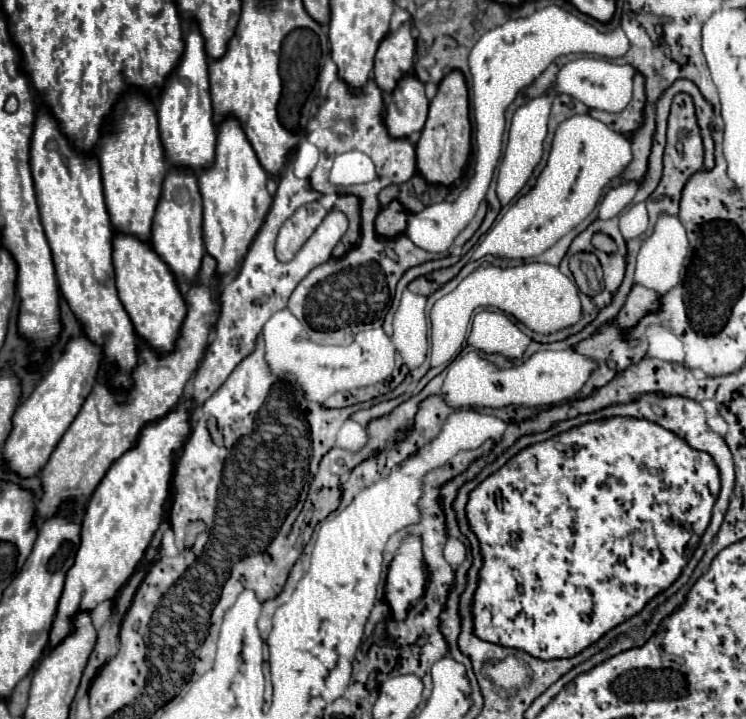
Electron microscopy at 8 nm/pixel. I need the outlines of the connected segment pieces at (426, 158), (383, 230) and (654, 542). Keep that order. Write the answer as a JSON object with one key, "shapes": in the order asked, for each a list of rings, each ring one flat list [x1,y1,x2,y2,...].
{"shapes":[[[455,69,441,79,437,95,429,105,429,115,415,149,417,149,417,169,419,173,423,173,423,177,427,177,427,181,451,185,455,179,461,177,471,149,469,93,461,71]],[[391,201,383,207,375,219,375,229,383,237,395,237,407,227,407,213,399,201]],[[611,417,601,421,589,421,569,431,563,431,547,441,533,443,513,455,499,471,491,473,481,481,471,493,465,505,469,529,477,535,483,567,479,569,477,589,473,593,473,633,479,639,527,651,539,659,563,659,573,657,579,649,595,643,603,633,615,625,627,621,643,609,643,605,653,599,659,591,667,589,687,565,687,555,693,555,697,549,703,531,711,521,711,509,719,495,719,469,713,457,705,451,693,449,685,439,667,431,665,427,637,417]]]}

